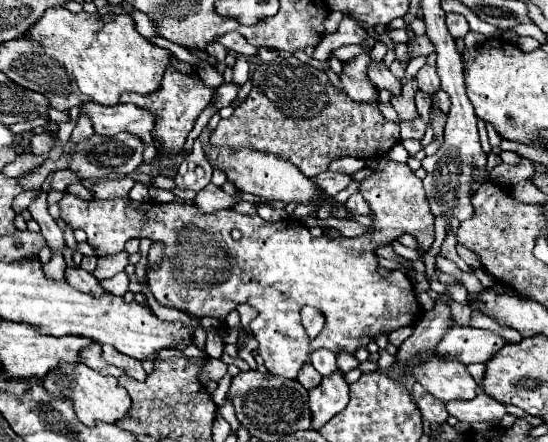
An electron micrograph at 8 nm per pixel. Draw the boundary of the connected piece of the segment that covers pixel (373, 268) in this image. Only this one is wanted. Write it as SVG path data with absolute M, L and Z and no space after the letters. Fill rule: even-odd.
M381 157L381 159L377 161L377 165L371 167L371 171L373 171L373 175L365 177L365 179L359 183L359 193L361 193L361 195L365 197L365 201L369 203L369 207L371 207L371 217L373 217L375 221L373 221L373 225L369 227L369 229L371 229L369 233L359 235L359 237L351 237L351 239L349 239L349 237L329 237L329 235L313 237L313 235L309 233L309 229L307 229L305 225L301 225L299 221L289 221L289 219L287 219L287 221L269 223L269 221L261 219L259 215L241 215L241 213L237 213L237 211L233 211L233 209L221 209L221 211L213 211L213 213L203 213L203 211L199 211L199 209L195 207L193 201L185 201L185 203L183 203L183 201L171 201L171 203L141 201L141 203L137 203L137 201L133 201L133 199L129 199L129 197L123 197L123 199L107 199L107 201L101 201L101 199L83 201L83 199L79 199L79 197L75 197L75 195L71 195L71 193L65 193L65 197L59 201L59 205L61 205L61 217L63 217L63 221L69 223L69 225L73 225L73 229L83 229L83 231L87 233L87 243L95 249L95 257L105 257L105 255L113 255L113 253L117 253L117 251L123 251L123 245L125 245L129 239L143 239L143 237L147 237L147 239L151 239L151 241L161 241L163 247L165 247L165 249L163 249L163 259L161 259L157 265L153 265L153 267L147 269L147 285L149 285L151 293L155 295L155 299L157 299L161 305L173 307L173 309L179 309L179 311L189 311L189 313L197 315L199 319L203 319L203 317L219 317L219 319L225 319L227 313L233 311L239 303L247 303L247 305L255 307L259 315L251 321L251 333L253 333L253 337L255 337L257 343L259 343L259 353L261 353L261 357L265 359L267 371L273 373L273 375L281 375L281 377L287 377L287 379L295 379L297 373L299 373L299 369L301 369L301 365L307 363L309 357L311 357L311 353L313 353L315 349L319 349L319 347L327 347L327 349L331 349L333 353L339 353L339 351L355 353L357 347L367 345L367 343L373 341L379 333L391 333L391 331L395 331L395 329L413 325L413 323L419 319L417 313L421 311L421 307L419 307L419 303L417 303L417 297L415 297L415 291L413 291L413 283L411 283L409 277L403 275L401 271L391 271L389 275L381 275L381 273L379 273L379 263L377 263L375 249L397 241L403 233L413 235L413 237L419 241L419 245L423 245L423 249L429 249L429 245L431 245L433 239L435 239L435 229L433 229L433 215L431 215L431 209L429 209L429 203L427 203L427 197L425 197L425 189L423 189L421 179L417 179L415 173L413 173L405 163L395 163L395 161L389 161L389 159L383 159L383 157ZM233 229L239 229L239 231L243 233L239 241L231 239L231 231L233 231ZM305 305L315 307L315 309L321 311L323 317L325 317L325 327L323 327L323 331L321 331L315 339L309 339L309 335L307 335L307 331L305 331L305 327L301 325L301 319L299 319L299 311L301 311Z

